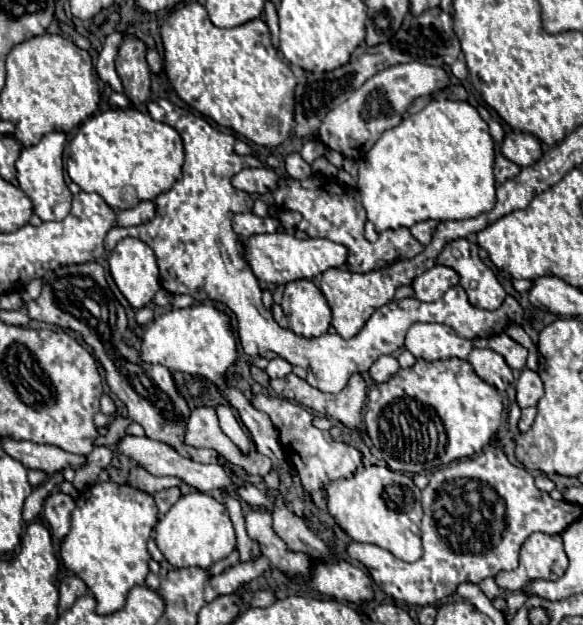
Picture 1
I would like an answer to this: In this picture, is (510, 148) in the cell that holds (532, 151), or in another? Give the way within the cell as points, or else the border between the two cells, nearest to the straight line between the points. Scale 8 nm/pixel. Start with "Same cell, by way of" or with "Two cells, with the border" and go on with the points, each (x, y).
Same cell, by way of (527, 143), (520, 146), (520, 156), (511, 154)

